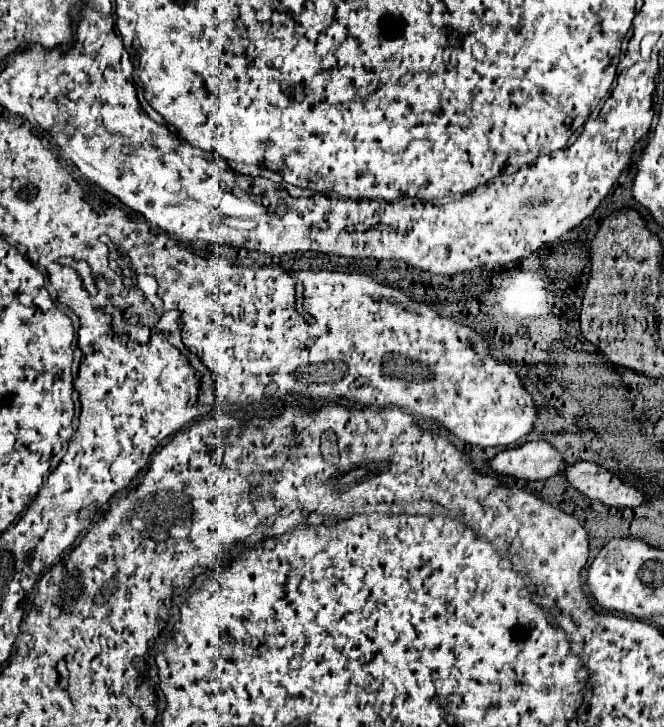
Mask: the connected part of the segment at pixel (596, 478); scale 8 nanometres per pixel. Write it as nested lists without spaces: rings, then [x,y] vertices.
[[[580,461],[574,465],[566,465],[566,471],[562,471],[562,477],[568,481],[568,485],[572,485],[588,499],[600,501],[604,505],[636,507],[646,501],[646,495],[642,495],[634,487],[628,487],[614,473],[606,471],[596,463]]]

